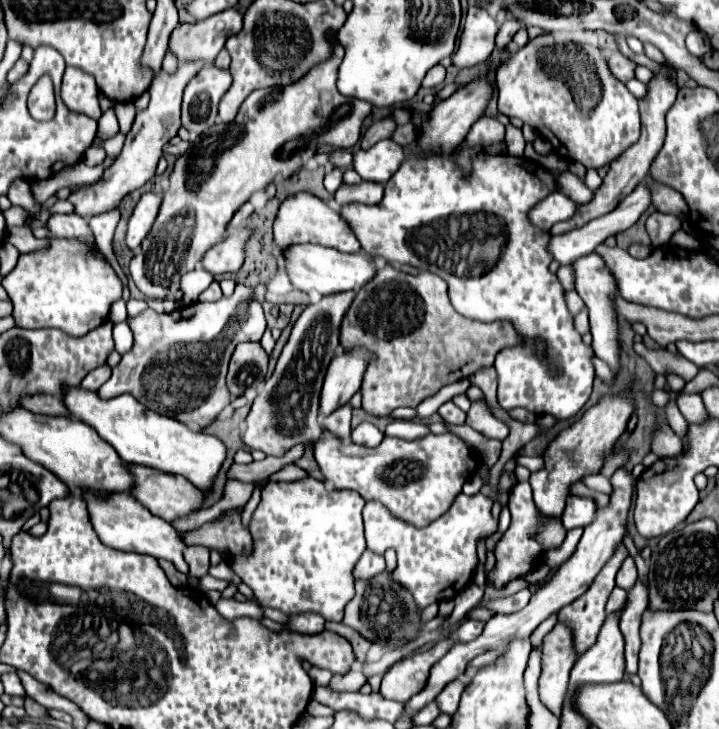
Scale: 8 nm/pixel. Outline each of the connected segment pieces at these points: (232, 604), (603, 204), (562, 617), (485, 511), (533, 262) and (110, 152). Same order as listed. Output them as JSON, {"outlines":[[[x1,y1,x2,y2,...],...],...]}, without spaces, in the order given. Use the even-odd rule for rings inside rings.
{"outlines":[[[220,599,216,603,216,609,226,621,234,621,238,617,252,617,252,619,262,617,262,609,256,603,250,603,250,601,238,603,236,599]],[[656,73,654,79,648,83,648,95,644,99,640,99,640,115,642,115,642,135,638,139,638,143,634,143,632,147,628,147,628,151,624,151,624,155,620,155,620,159,616,159,616,163,610,163,610,171,602,181,602,187,594,193,594,199,588,205,580,205,580,211,576,213,576,219,568,221,568,223,556,223,556,227,550,229,552,235,562,235,570,229,582,227,588,221,602,217,610,211,616,209,616,203,620,203,620,199,624,199,624,195,628,195,650,171,650,165,654,161,654,157,658,155,660,147,664,145,664,135,666,135,666,125,664,125,664,115,666,111,672,107,674,99,676,99,678,87,674,83,670,83,664,75]],[[618,543,618,545,616,545,616,551,614,551,614,555,612,555,612,559,610,559,610,561,602,567,602,571,596,575,596,579,594,579,594,583,590,585,590,589,588,589,584,595,580,595,576,601,572,601,570,605,566,605,566,607,562,607,562,609,558,611,558,623,566,625,566,627,572,631,572,645,574,645,576,657,580,657,582,653,586,653,588,647,592,647,592,645,596,643,596,635,598,635,598,631,602,629,602,625,604,625,604,621,606,621,604,607,606,607,606,601,608,601,608,597,610,597,610,593,612,593,612,589,614,589,614,577,616,577,616,573,618,573,618,569,620,569,620,565,622,565,622,561,624,561,626,557,628,557,628,549,626,549,622,543]],[[460,493,442,517,428,523,426,527,414,527,394,517,380,501,368,501,362,513,366,543,368,543,368,549,378,553,390,547,396,549,398,567,392,573,392,581,404,587,414,597,416,605,424,609,432,603,454,599,470,583,470,577,478,563,476,543,480,537,492,535,498,525,490,509,492,509,490,497,484,497,484,495,468,497]],[[494,155,494,157,478,157,476,163,474,163,474,169,472,169,472,177,470,179,462,179,456,165,452,163,452,159,404,159,404,163,400,165,400,169,392,175,392,179,388,179,386,183,386,189,384,189,384,199,382,203,378,203,376,207,360,207,356,203,356,207,344,207,342,209,342,215,346,219,350,219,352,227,356,227,356,233,360,235,360,243,364,243,364,251,370,253,370,255,382,255,388,263,396,263,396,265,402,265,402,263,408,263,408,265,414,265,418,267,420,271,430,271,430,273,436,273,440,275,448,287,450,287,450,299,452,299,452,305,456,307,456,311,460,311,464,317,470,317,470,319,478,319,478,321,510,321,516,329,516,333,522,337,522,343,518,347,508,347,508,349,502,349,498,355,496,355,496,363,494,363,494,369,498,373,498,403,500,407,504,407,506,411,510,409,516,409,516,407,524,407,524,409,530,409,534,415,554,415,556,419,570,419,574,417,582,407,584,403,588,401,590,393,592,393,592,383,594,383,594,365,592,365,592,357,594,357,594,351,590,345,584,345,582,341,582,335,574,329,574,315,570,313,568,305,566,305,566,299,564,299,564,287,560,285,558,277,554,273,550,273,548,265,552,263,552,253,548,249,550,245,550,233,548,231,542,231,538,229,536,225,530,223,530,217,528,213,540,203,544,201,548,195,552,195,554,191,558,191,558,185,556,185,556,179,554,175,540,167,538,163,530,161,530,159,520,159,520,157,510,157,510,155],[486,241,494,241,494,255,484,255,488,253,484,249]],[[118,132,116,137,112,137,112,139,108,139,106,143,104,143,104,149,106,149,106,157,118,157,120,155,120,151,122,151,122,141,124,141,124,135]]]}

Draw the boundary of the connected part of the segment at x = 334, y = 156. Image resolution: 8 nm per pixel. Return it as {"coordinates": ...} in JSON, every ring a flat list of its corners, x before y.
{"coordinates":[[336,149,334,153,330,153,330,165,332,167,350,167,350,163,352,163,352,153,350,151]]}

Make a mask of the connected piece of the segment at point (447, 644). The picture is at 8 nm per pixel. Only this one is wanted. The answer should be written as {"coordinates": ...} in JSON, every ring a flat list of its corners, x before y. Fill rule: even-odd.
{"coordinates":[[452,639,440,641,436,643,432,649,424,651,424,653,416,653,400,663,396,663,382,679,382,687,380,693,386,699,392,701,408,701,410,697,414,697,416,693,420,693,420,689,426,685,428,675,430,675,430,667,444,657,444,653,452,647]]}

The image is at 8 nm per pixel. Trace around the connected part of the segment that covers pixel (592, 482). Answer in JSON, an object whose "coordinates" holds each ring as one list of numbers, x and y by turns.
{"coordinates":[[592,475,592,479,584,479,584,485,598,493,612,495,612,483,610,483,610,477,606,477,606,475]]}

